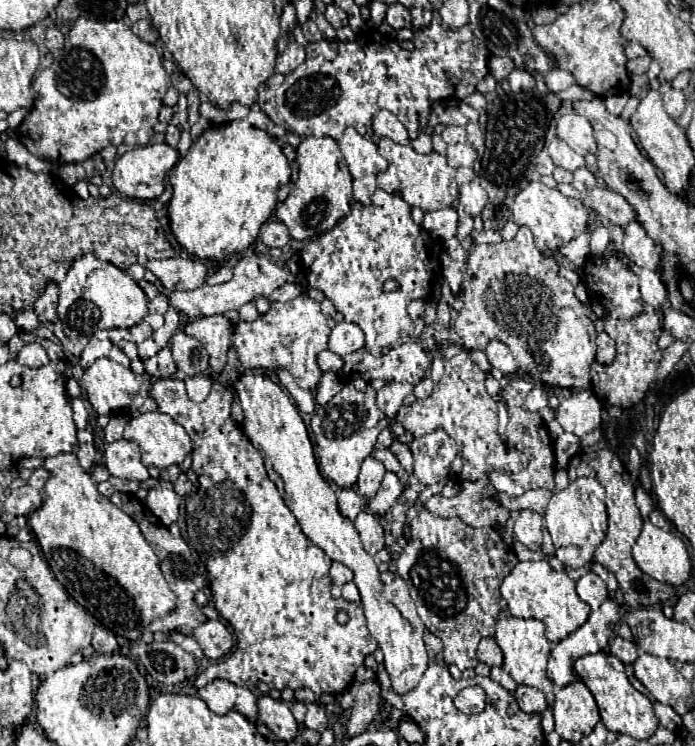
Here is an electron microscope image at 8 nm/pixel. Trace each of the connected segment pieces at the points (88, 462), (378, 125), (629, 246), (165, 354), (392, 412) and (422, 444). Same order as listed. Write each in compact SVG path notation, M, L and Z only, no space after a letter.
M80 444L76 456L78 456L78 462L84 470L88 470L94 464L94 454L96 454L96 450L92 444Z
M380 110L372 120L372 130L376 136L390 138L396 144L408 144L408 132L402 122L388 110Z
M632 220L622 232L624 232L624 238L622 238L624 256L642 268L656 270L660 264L660 248L646 236L640 224Z
M162 348L156 356L148 358L144 362L144 366L146 366L146 372L156 376L156 378L166 378L166 376L172 376L176 372L176 364L174 364L168 348Z
M388 382L382 390L378 390L376 404L386 414L386 418L396 416L404 398L408 394L412 394L412 388L414 388L414 384L410 384L410 382Z
M442 428L414 438L408 446L414 456L414 476L420 478L426 486L446 478L450 462L458 454L456 442Z

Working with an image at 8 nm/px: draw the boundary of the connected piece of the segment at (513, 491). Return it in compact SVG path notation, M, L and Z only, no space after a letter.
M488 472L488 480L492 482L492 486L498 490L498 492L506 492L510 496L520 496L524 494L524 488L520 484L516 484L510 474L506 472Z

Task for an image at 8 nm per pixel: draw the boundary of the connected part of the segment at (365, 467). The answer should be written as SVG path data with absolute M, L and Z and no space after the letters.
M368 456L362 466L360 466L360 474L358 474L358 492L360 496L364 498L370 498L378 488L380 488L380 482L382 482L382 476L384 476L384 464L380 460L376 460L374 456Z

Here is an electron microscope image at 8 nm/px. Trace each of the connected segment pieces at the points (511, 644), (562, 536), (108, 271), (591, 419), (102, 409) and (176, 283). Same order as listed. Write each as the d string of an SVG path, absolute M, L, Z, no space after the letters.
M506 618L496 624L496 644L504 654L504 670L518 684L532 686L544 692L548 706L552 706L555 697L554 684L546 676L546 662L550 656L550 642L544 636L544 624L540 620L524 620L524 618Z
M576 478L566 490L560 490L550 498L544 520L554 542L554 554L564 566L582 568L590 564L594 550L602 544L608 528L602 484L594 478Z
M86 254L80 260L76 260L68 268L68 274L60 284L58 320L66 330L82 334L86 338L90 338L96 330L132 328L140 324L146 312L148 312L148 298L138 286L138 282L126 270L102 262L92 254Z
M576 390L560 402L556 420L566 432L586 436L600 426L600 404L590 390Z
M98 358L94 364L90 364L84 370L82 382L86 382L86 394L92 410L106 416L128 408L140 390L136 374L108 358Z
M174 256L166 260L150 260L146 268L164 284L168 292L194 290L202 286L206 278L206 264L192 258Z

